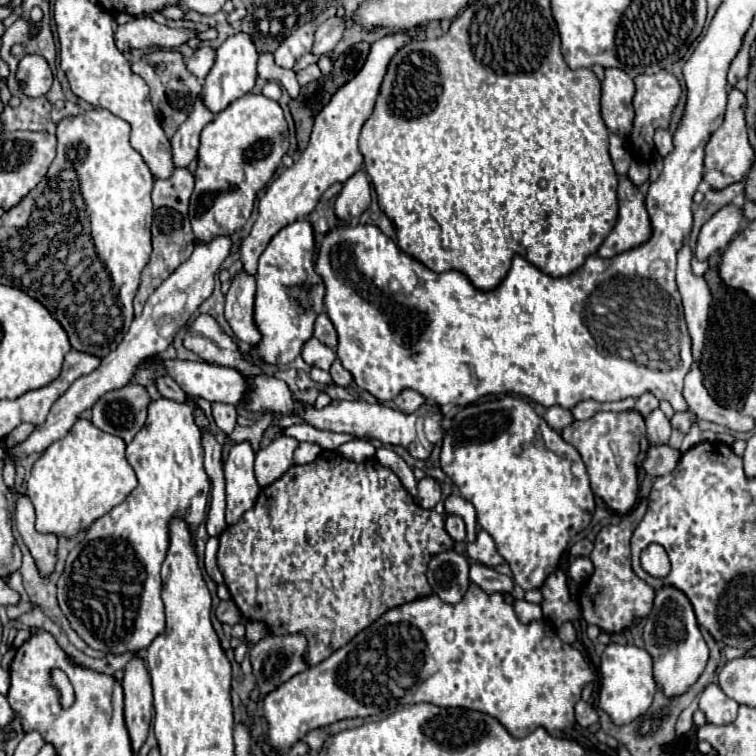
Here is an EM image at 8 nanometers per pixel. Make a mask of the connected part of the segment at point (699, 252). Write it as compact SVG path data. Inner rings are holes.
M726 205L726 209L720 209L700 231L698 237L698 247L696 247L696 257L706 259L714 251L724 249L730 239L736 235L740 223L744 221L742 209L736 205Z

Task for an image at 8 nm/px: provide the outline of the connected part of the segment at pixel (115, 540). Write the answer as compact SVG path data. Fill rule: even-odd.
M188 397L184 403L170 399L158 399L150 403L146 425L126 447L128 463L132 465L138 479L136 489L120 505L90 525L86 537L70 551L64 575L60 575L56 583L56 597L64 617L68 619L70 627L86 641L86 645L96 651L112 655L140 653L148 649L150 643L166 629L164 605L160 599L160 567L170 545L168 523L174 517L182 517L188 525L192 525L192 533L196 533L198 525L206 517L206 499L210 493L210 479L204 471L204 449L200 445L200 429L194 421L194 407L194 397Z

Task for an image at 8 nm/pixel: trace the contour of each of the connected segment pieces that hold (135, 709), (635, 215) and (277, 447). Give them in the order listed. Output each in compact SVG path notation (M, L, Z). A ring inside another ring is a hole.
M132 659L124 669L124 721L130 735L132 751L144 745L152 721L152 685L142 659Z
M622 177L618 183L618 203L620 203L618 221L612 233L600 245L598 249L600 257L614 257L618 253L630 251L652 237L652 225L644 205L644 195L626 177Z
M278 437L274 439L268 447L260 449L256 453L256 481L260 487L266 487L270 483L274 483L278 477L282 477L286 473L286 469L292 467L292 455L294 449L300 443L294 437Z

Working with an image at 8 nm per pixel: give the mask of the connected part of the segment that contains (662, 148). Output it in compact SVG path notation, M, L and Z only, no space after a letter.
M656 129L654 133L654 145L656 145L656 151L666 157L666 153L670 153L670 149L674 149L672 145L672 133L666 131L666 129Z

